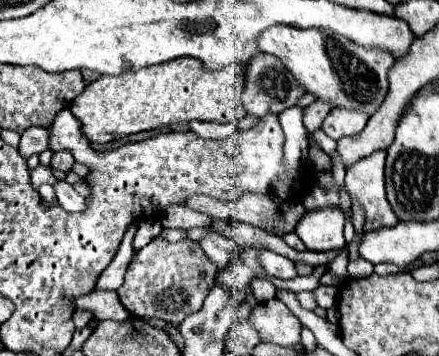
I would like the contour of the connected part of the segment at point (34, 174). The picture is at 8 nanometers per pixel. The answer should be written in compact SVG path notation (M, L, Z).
M38 164L32 172L30 172L30 178L32 178L32 184L38 188L40 184L54 184L56 182L56 178L52 176L52 172L50 172L50 168L48 166L44 166L44 164Z

